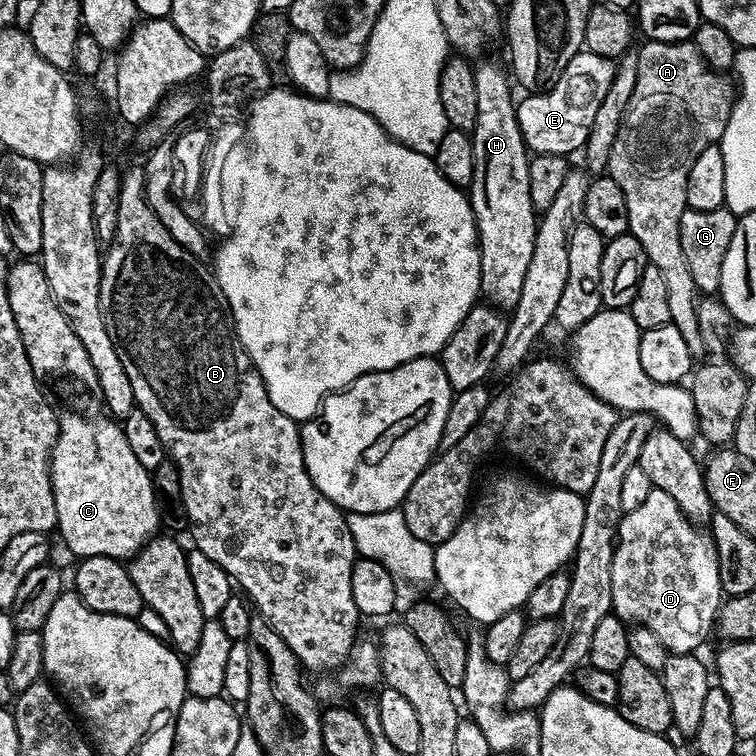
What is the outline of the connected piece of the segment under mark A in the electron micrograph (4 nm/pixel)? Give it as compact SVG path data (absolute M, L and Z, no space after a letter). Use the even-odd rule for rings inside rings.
M648 40L638 48L636 57L638 82L634 82L634 95L626 106L618 138L614 138L606 172L626 194L630 236L644 251L648 263L658 266L666 282L671 324L682 330L693 357L700 358L705 350L696 313L698 289L690 278L680 237L682 214L688 207L686 178L690 178L694 158L708 144L719 144L738 92L733 81L725 73L715 72L689 41L671 44Z

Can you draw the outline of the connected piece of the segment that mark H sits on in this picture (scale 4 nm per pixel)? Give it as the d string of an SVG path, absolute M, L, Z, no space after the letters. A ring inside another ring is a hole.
M496 64L475 65L478 90L478 122L472 131L474 178L470 189L472 213L476 219L476 236L480 240L480 296L497 310L512 310L522 298L523 282L534 256L538 214L530 202L530 153L522 138L516 117L517 101L512 100L510 76Z

